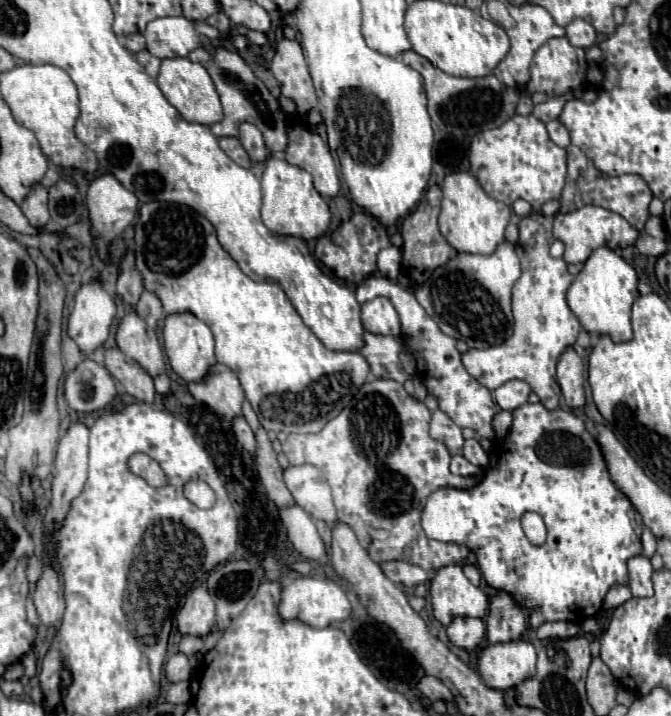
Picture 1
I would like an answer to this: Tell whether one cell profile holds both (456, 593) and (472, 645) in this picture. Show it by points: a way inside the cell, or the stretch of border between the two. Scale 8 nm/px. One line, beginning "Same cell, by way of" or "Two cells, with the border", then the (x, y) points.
Two cells, with the border (445, 630), (449, 627), (449, 624), (452, 623), (452, 621), (454, 619), (457, 619), (458, 617), (473, 617), (485, 620)

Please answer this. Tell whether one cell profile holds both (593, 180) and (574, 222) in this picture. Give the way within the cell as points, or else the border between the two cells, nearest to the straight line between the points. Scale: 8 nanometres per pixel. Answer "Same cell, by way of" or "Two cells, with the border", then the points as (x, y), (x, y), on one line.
Two cells, with the border (559, 212), (561, 214), (573, 213), (586, 205), (597, 205), (598, 207), (604, 207), (604, 209), (618, 213), (641, 234)

